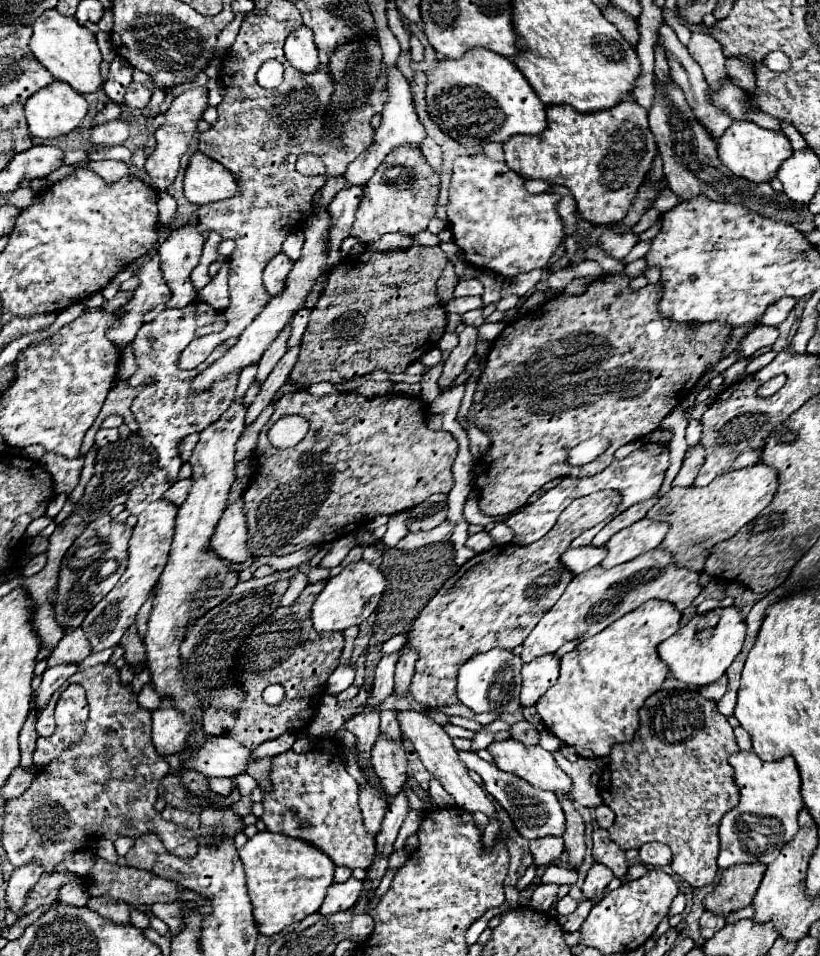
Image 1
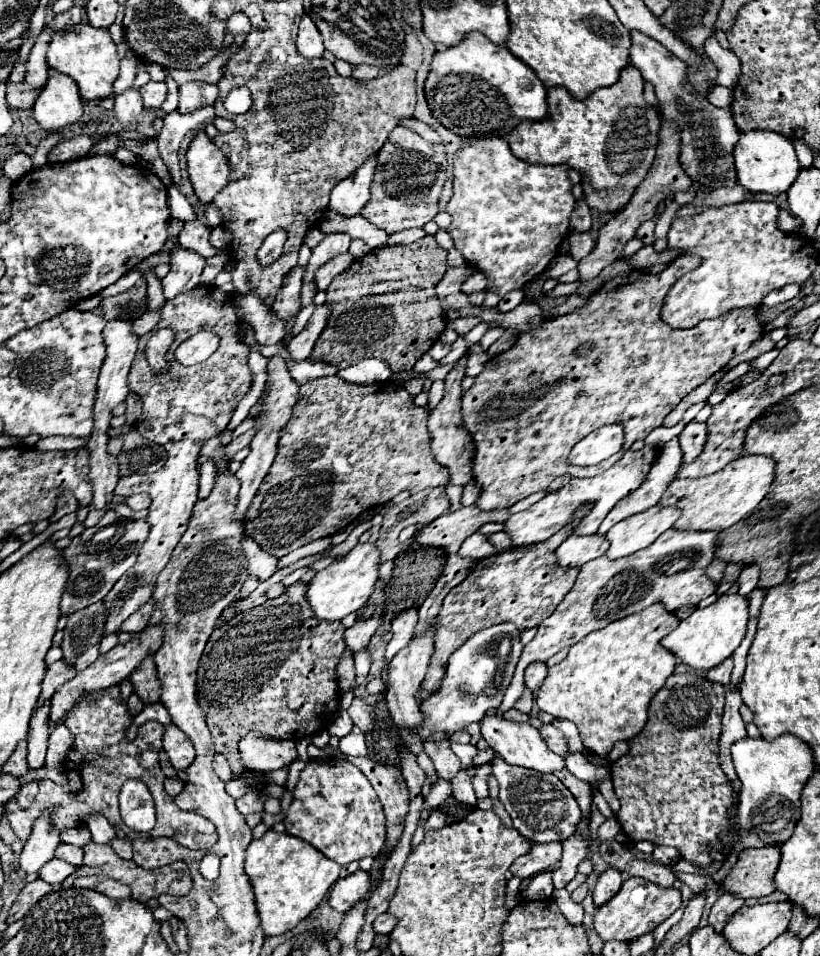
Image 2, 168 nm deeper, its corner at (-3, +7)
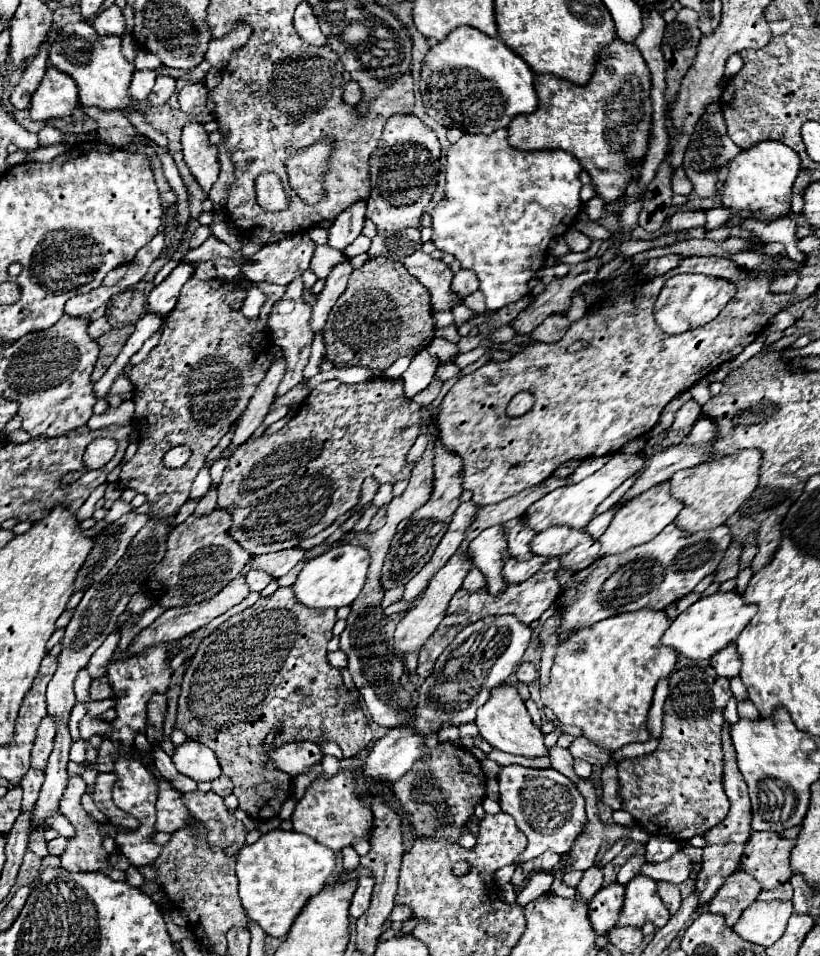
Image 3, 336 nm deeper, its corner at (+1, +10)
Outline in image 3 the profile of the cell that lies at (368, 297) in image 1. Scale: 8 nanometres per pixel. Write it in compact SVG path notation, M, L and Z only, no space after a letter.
M371 258L361 268L351 272L349 284L343 296L337 300L335 308L329 312L329 318L323 328L323 340L327 350L325 356L329 362L333 362L337 368L367 366L375 372L383 372L403 356L413 358L433 338L435 322L431 314L431 300L427 296L427 288L423 288L423 284L419 284L419 280L415 280L415 276L411 276L401 262L391 258Z

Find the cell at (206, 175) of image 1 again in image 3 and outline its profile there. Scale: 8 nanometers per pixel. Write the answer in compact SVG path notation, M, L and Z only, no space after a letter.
M187 122L183 126L183 158L189 166L191 174L199 182L199 186L209 192L211 186L219 178L219 160L217 160L217 146L209 142L207 132L199 122Z

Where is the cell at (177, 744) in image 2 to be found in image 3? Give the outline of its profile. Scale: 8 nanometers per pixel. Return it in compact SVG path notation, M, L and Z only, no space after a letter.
M187 740L179 746L175 746L171 760L181 774L193 778L195 782L213 780L221 774L221 766L219 766L217 758L213 756L211 748L207 748L201 742L195 742L195 740Z

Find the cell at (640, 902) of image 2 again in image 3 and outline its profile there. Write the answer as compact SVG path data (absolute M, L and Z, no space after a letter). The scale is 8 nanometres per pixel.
M647 876L631 878L631 882L625 886L625 902L615 928L643 928L647 922L661 928L667 924L669 918L671 912L659 898L655 880Z

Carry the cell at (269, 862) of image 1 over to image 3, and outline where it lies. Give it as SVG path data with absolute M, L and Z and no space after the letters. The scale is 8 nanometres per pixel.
M277 828L263 834L255 844L241 848L237 856L239 898L253 922L269 936L283 938L305 904L323 890L333 870L335 854L329 848L315 844L309 836Z

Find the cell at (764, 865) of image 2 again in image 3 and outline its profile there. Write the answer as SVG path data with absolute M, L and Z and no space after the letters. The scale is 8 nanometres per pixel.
M753 832L745 844L739 870L751 874L763 890L777 888L793 874L787 864L793 840L779 838L777 832Z

